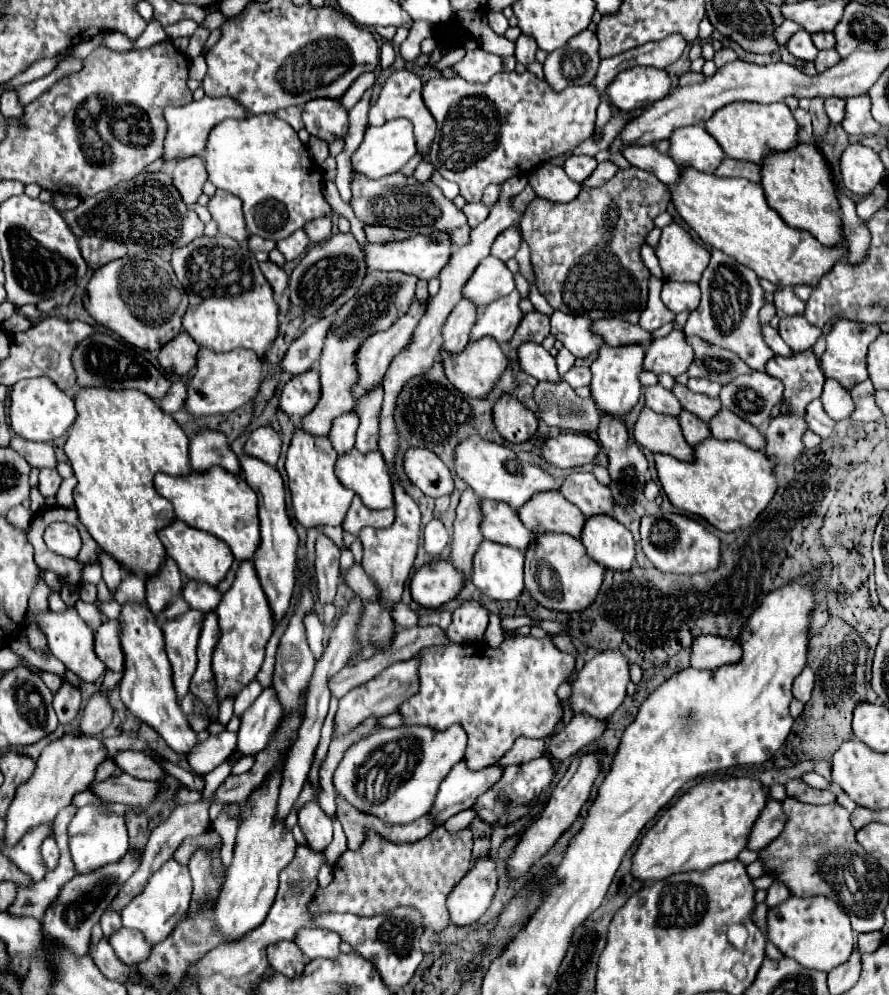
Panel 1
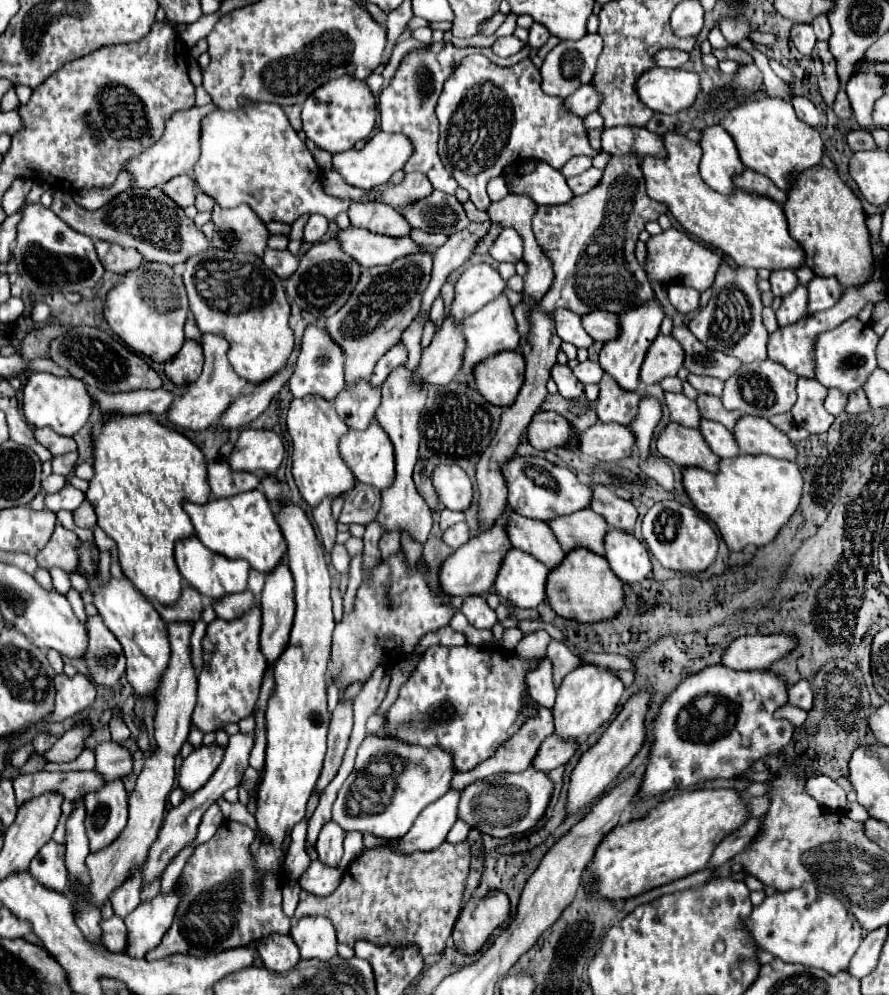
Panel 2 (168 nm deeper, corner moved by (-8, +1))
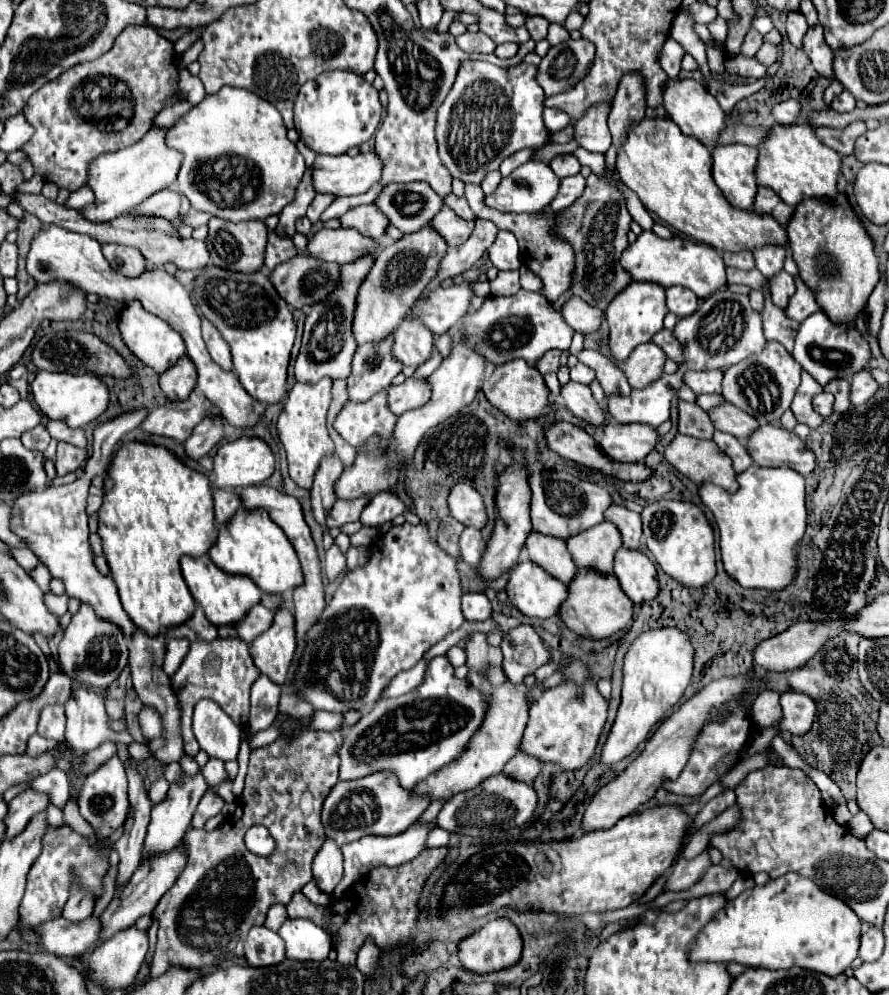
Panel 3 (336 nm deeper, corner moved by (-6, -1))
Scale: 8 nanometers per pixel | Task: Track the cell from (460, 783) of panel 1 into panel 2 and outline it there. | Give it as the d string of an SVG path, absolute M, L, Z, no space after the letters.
M447 791L441 799L431 803L427 809L421 811L419 819L415 819L411 831L399 837L399 843L387 843L387 847L397 853L415 853L415 851L431 851L439 847L447 831L457 821L457 805L459 805L459 791Z

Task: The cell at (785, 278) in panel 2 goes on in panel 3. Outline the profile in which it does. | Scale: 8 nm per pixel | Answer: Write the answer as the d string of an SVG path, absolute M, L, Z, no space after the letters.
M775 245L761 247L761 249L757 249L757 253L753 253L755 265L767 279L773 279L779 271L783 271L785 253L787 253L787 249L781 249Z

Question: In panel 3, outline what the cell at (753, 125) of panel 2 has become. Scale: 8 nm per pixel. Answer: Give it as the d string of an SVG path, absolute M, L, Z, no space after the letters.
M773 123L765 141L757 147L759 157L755 165L755 177L759 185L771 187L787 205L795 207L809 197L835 199L837 175L841 169L841 157L819 141L815 129L809 125L783 125Z

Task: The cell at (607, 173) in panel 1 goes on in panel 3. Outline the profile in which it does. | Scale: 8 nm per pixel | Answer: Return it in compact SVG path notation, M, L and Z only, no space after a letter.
M581 173L561 179L561 189L559 189L559 195L553 199L551 209L561 211L563 207L569 207L577 197L581 197L583 189L585 189L585 177Z

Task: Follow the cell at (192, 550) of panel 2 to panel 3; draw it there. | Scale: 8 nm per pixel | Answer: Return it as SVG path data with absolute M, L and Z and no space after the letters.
M207 555L181 557L181 573L185 577L185 583L189 585L189 591L193 593L193 599L203 607L205 615L213 625L233 625L237 617L245 617L249 607L257 605L261 599L261 589L257 589L251 577L225 573L223 569L217 569L217 565L213 565L213 561L209 561Z

